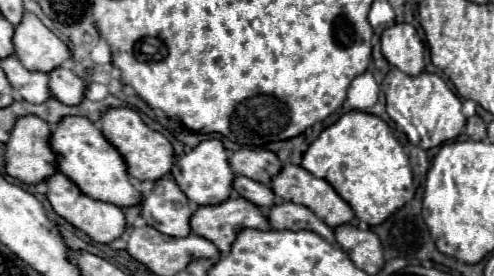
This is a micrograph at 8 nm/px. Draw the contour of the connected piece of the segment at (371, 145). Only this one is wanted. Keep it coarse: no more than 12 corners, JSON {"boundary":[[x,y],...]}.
{"boundary":[[348,112],[306,150],[370,226],[414,196],[382,118]]}

